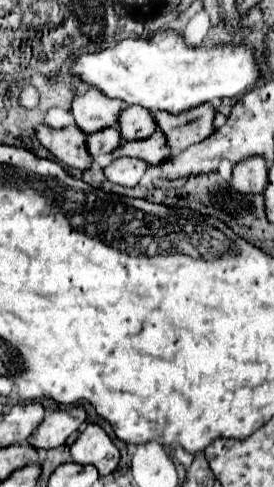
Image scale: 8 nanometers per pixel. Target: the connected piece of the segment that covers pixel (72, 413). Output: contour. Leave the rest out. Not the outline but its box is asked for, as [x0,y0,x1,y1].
[30,406,86,450]

